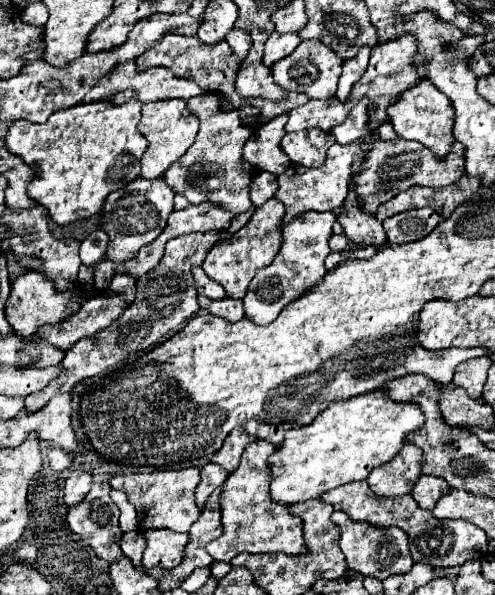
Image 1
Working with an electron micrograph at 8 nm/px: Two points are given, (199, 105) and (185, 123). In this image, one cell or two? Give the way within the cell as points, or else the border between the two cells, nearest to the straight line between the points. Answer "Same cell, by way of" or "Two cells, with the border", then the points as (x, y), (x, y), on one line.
Two cells, with the border (163, 176), (168, 171), (168, 168), (184, 156), (188, 148), (192, 146), (199, 130), (198, 117), (188, 112), (186, 108), (187, 101)

